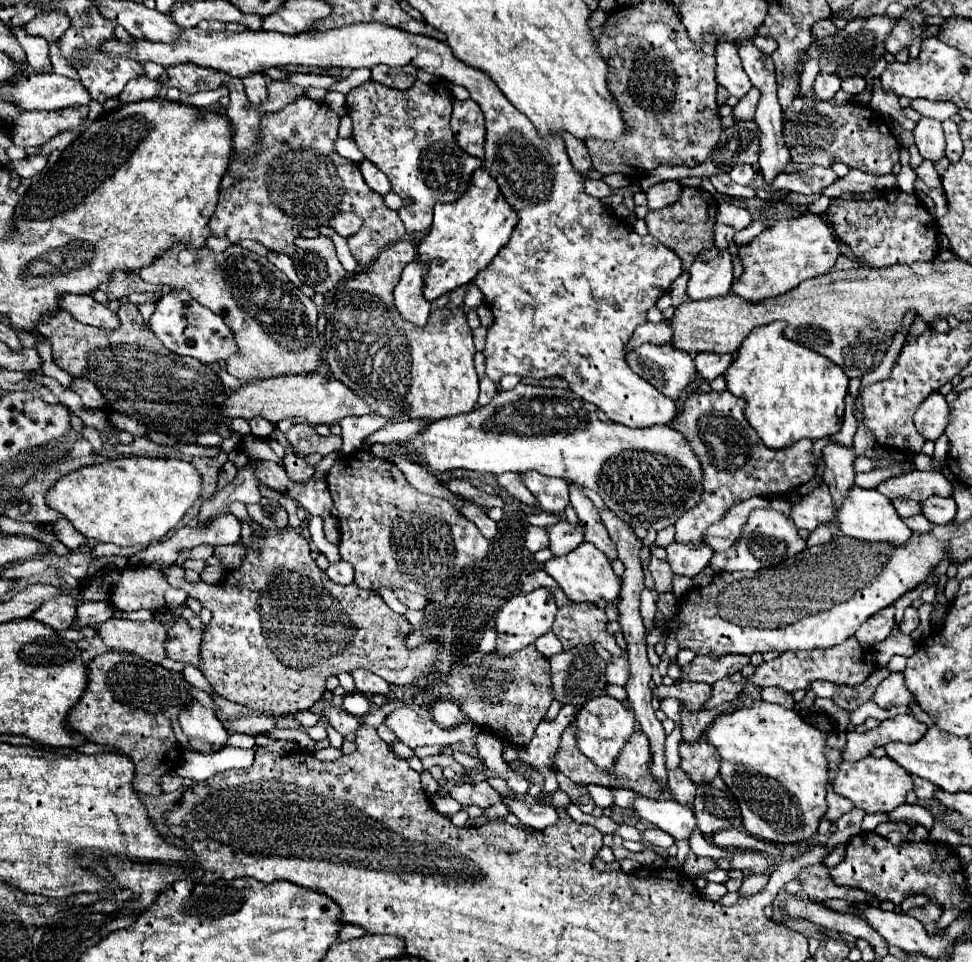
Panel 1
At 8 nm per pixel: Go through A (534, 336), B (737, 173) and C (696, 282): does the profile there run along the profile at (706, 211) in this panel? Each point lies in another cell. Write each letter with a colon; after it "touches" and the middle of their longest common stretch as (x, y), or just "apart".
A: touches (669, 248)
B: apart
C: touches (696, 256)

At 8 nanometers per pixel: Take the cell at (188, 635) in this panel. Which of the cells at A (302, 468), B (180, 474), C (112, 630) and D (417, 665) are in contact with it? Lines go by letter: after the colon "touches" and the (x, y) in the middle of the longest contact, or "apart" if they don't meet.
A: apart
B: apart
C: touches (164, 642)
D: touches (200, 648)

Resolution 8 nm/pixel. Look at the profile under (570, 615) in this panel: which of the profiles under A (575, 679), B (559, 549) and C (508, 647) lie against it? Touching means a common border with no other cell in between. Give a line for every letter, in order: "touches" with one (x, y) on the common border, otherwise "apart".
A: touches (576, 645)
B: apart
C: touches (553, 599)

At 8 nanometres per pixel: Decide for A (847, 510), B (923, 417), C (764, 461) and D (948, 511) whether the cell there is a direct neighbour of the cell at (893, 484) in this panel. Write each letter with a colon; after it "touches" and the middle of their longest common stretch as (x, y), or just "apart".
A: touches (883, 494)
B: apart
C: apart
D: touches (935, 495)

